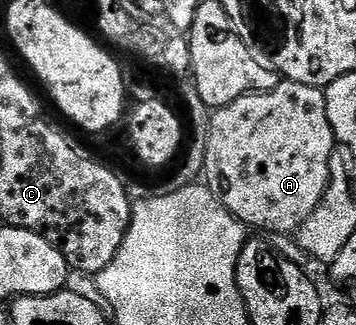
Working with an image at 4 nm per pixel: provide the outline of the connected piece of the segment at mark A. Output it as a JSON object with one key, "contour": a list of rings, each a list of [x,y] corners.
{"contour":[[[282,80],[268,92],[241,96],[236,102],[217,109],[211,115],[204,183],[211,194],[247,229],[259,228],[269,234],[294,234],[306,221],[308,214],[316,210],[320,198],[324,198],[334,151],[336,141],[328,122],[325,91],[304,86],[300,82]]]}

